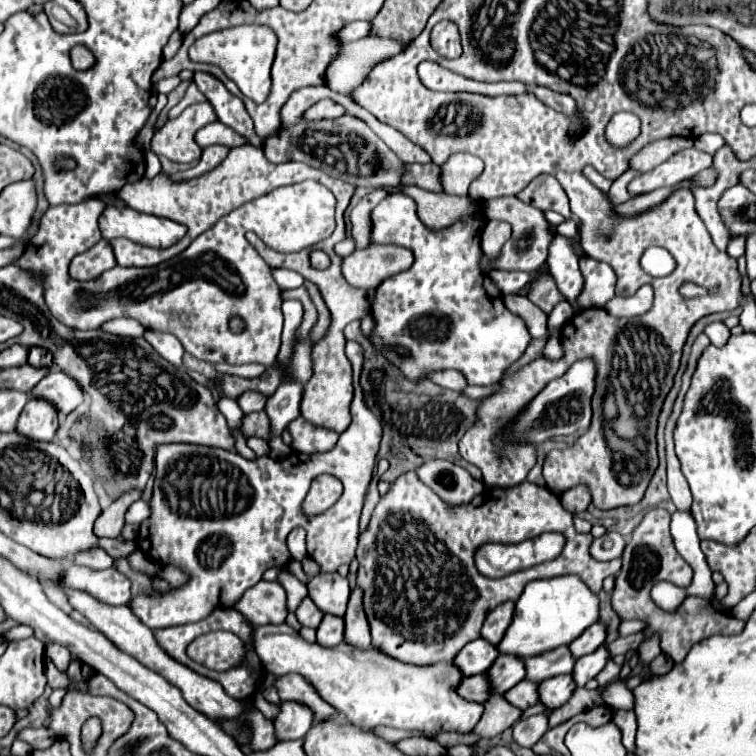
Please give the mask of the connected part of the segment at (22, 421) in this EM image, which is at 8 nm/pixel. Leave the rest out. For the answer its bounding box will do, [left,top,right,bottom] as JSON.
[17,397,57,441]

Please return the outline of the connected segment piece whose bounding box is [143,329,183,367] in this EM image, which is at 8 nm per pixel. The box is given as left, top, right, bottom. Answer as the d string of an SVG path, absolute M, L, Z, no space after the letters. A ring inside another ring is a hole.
M147 329L143 337L151 343L151 347L153 347L163 359L167 359L169 363L181 367L183 349L181 349L181 343L177 341L177 337L173 337L171 333L157 333L157 331L151 331L151 329Z

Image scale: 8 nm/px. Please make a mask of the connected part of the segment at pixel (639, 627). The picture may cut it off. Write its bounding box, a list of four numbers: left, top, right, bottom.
[619,621,647,635]

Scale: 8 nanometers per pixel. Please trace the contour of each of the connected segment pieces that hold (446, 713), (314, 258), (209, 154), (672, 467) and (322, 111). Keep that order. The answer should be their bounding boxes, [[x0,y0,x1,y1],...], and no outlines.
[[253,623,483,733],[310,250,330,269],[173,145,229,179],[667,453,691,511],[305,99,345,121]]

